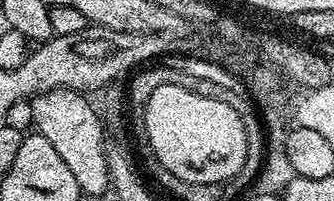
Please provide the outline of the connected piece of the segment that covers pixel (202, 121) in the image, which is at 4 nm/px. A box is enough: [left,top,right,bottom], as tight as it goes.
[143,86,247,183]

